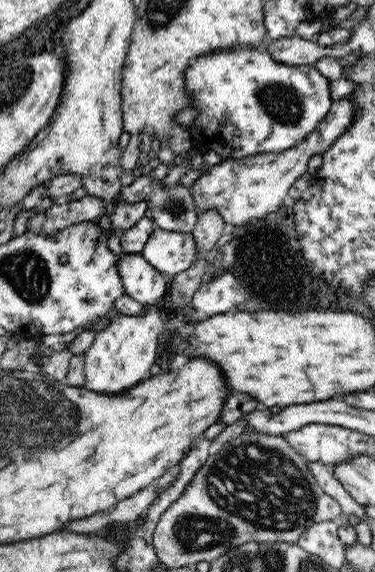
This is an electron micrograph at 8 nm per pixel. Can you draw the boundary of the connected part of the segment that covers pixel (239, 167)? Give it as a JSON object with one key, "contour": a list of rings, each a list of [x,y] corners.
{"contour":[[[346,96],[339,101],[332,102],[325,118],[318,124],[316,130],[306,136],[298,146],[288,148],[282,153],[267,153],[255,155],[241,160],[229,159],[222,164],[205,167],[206,174],[202,174],[192,186],[192,199],[195,211],[217,210],[222,215],[226,228],[242,227],[253,221],[263,220],[270,212],[288,203],[287,195],[294,182],[304,174],[308,174],[308,160],[314,154],[324,154],[327,148],[340,136],[345,128],[350,126],[355,113],[353,102]]]}

